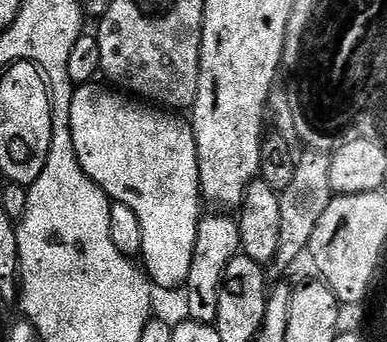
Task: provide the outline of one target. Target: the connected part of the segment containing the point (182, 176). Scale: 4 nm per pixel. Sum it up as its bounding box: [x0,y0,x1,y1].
[71,85,203,291]

